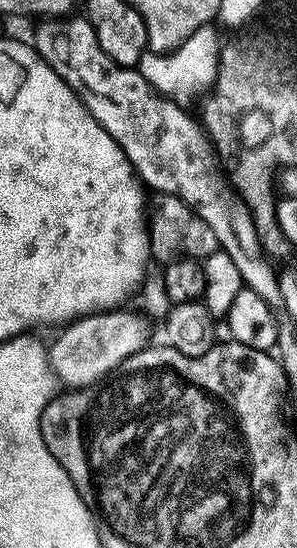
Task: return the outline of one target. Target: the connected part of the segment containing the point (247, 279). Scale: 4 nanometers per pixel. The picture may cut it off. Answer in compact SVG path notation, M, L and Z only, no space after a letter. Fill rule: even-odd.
M82 16L79 18L72 22L64 22L68 20L43 21L39 25L42 27L35 32L34 39L32 39L32 44L39 56L45 60L47 66L52 67L63 78L68 84L68 88L75 90L81 97L82 103L88 108L88 112L108 131L112 140L116 140L116 144L120 144L120 148L134 166L135 175L149 189L151 186L152 189L159 190L157 192L159 195L178 198L197 209L200 220L204 220L204 224L208 224L208 228L212 228L212 232L216 232L216 240L221 250L225 254L230 254L232 264L236 264L236 268L240 268L240 276L245 289L258 290L263 288L262 286L277 287L279 275L276 272L274 274L272 268L274 266L265 257L253 258L249 248L242 243L237 228L234 227L234 218L230 215L230 202L222 195L224 184L220 179L216 157L208 145L208 139L203 129L195 122L194 118L193 122L182 111L185 109L179 103L171 101L159 94L157 90L151 89L138 68L116 64L112 60L112 56L108 56L108 52L104 52L104 48L100 48L100 40L96 40L96 32L90 21Z

